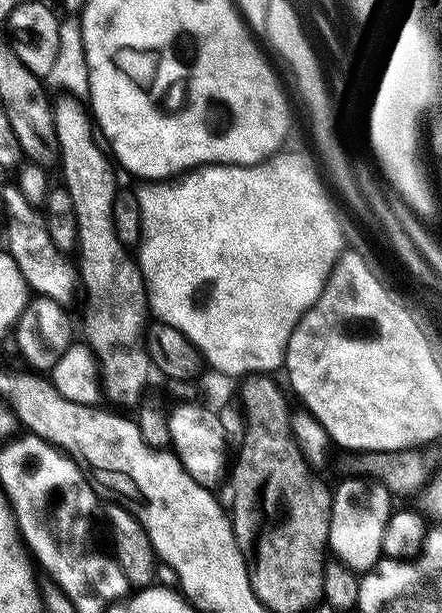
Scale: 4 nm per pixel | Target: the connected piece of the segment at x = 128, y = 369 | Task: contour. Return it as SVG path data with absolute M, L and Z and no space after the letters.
M59 93L51 111L51 123L55 126L55 143L59 146L59 167L63 170L61 183L67 188L69 197L73 197L73 213L77 221L77 279L82 290L83 287L87 290L82 338L99 362L106 398L111 398L116 408L134 408L144 394L143 386L151 371L153 375L151 353L145 338L149 326L147 286L143 283L138 262L132 252L131 255L127 252L130 251L128 244L122 243L115 232L113 204L117 188L115 175L111 172L112 164L93 130L88 108L79 103L80 100L72 94Z

